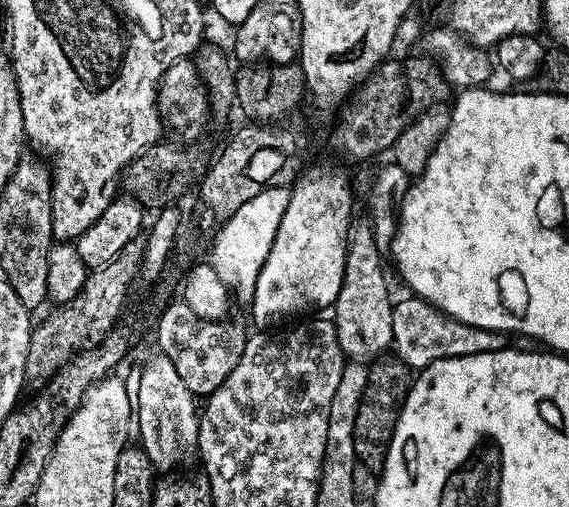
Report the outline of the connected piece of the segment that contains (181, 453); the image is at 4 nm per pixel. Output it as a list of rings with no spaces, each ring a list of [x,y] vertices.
[[[161,353],[155,354],[155,357],[147,363],[146,368],[141,371],[138,387],[134,389],[134,423],[136,433],[140,435],[140,439],[138,439],[140,447],[148,455],[149,461],[153,463],[157,472],[175,472],[178,470],[176,468],[184,464],[185,461],[190,460],[191,457],[193,459],[197,452],[200,413],[194,401],[196,401],[195,394],[185,386],[184,379],[177,374],[172,361]]]

